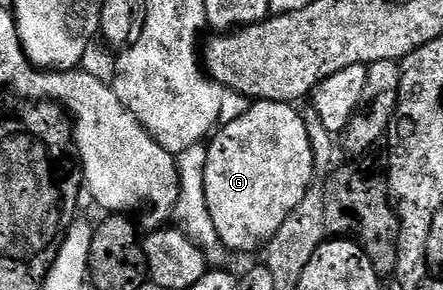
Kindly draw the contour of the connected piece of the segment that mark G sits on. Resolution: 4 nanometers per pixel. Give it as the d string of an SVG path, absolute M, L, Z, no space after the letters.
M256 100L249 106L252 107L245 114L238 115L233 122L225 121L211 135L207 143L208 159L204 173L206 208L210 208L210 220L214 220L214 228L218 228L220 242L229 251L241 250L244 254L267 246L282 227L283 221L294 212L311 189L314 183L312 174L317 173L306 124L295 105Z

